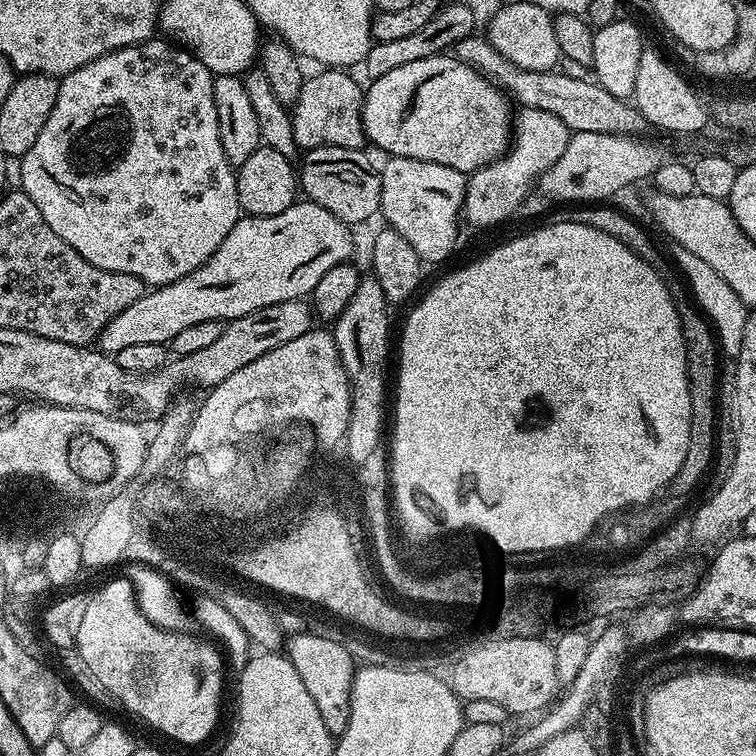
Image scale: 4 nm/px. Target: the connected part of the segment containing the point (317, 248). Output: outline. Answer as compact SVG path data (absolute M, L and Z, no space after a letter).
M311 202L294 203L282 210L282 214L273 216L245 215L236 223L234 230L226 234L222 246L218 246L218 250L214 250L212 257L202 262L198 270L186 274L181 280L153 287L145 291L144 296L134 302L134 306L126 306L126 310L122 310L118 318L114 318L100 331L99 351L115 354L126 346L142 342L167 345L181 330L186 330L186 326L198 326L198 322L211 320L231 322L271 304L307 297L314 286L318 286L326 270L339 264L347 264L353 259L352 232L353 229L334 218L330 210L322 210L322 206Z

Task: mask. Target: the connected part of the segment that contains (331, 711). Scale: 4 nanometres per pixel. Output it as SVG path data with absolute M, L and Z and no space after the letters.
M307 630L287 637L286 655L294 670L298 670L298 678L302 678L306 690L310 690L310 698L314 698L314 706L318 706L318 714L322 714L328 731L333 734L344 732L350 718L352 680L357 670L351 654L338 642L320 636L319 631Z

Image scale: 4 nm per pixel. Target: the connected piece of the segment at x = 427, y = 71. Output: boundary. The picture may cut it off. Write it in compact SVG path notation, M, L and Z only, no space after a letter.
M452 54L398 66L398 70L390 70L390 74L382 74L382 78L371 81L364 94L362 122L367 143L388 152L384 154L389 157L438 162L440 166L450 166L465 174L499 160L508 151L514 136L514 108L504 89Z

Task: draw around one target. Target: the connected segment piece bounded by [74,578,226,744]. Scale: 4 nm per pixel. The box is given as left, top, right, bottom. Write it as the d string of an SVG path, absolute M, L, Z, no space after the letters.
M120 578L110 581L100 593L97 591L93 595L74 648L76 652L80 651L80 660L92 671L93 678L126 711L133 712L138 719L145 720L150 727L180 744L200 744L216 728L220 695L224 692L226 660L221 649L212 644L184 632L171 632L168 626L152 622L140 608L133 584L127 578Z

